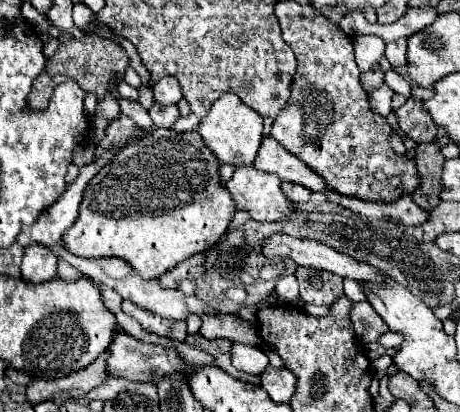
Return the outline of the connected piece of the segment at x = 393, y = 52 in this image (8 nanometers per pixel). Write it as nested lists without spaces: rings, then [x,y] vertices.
[[[402,37],[402,39],[392,41],[392,43],[386,45],[386,59],[390,61],[392,69],[396,69],[396,67],[400,67],[400,65],[406,63],[406,41],[408,39]]]

